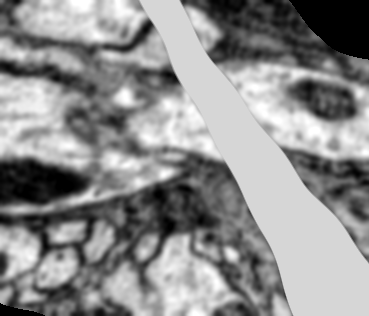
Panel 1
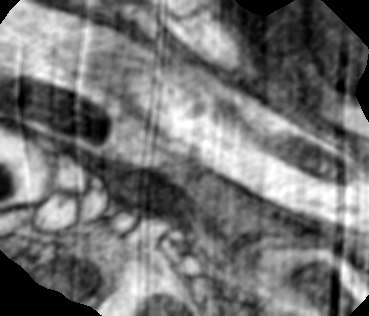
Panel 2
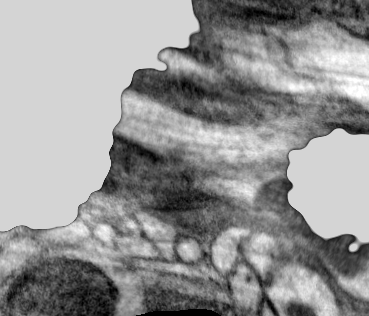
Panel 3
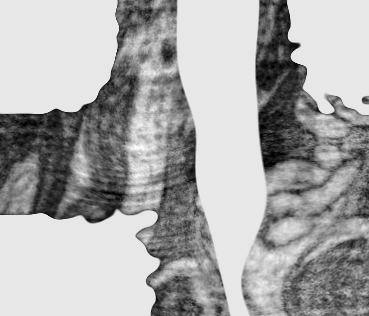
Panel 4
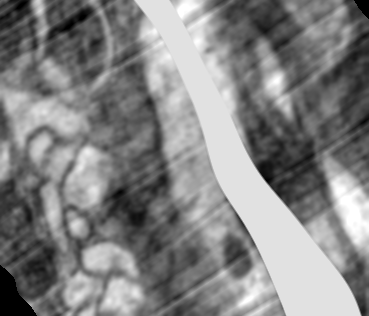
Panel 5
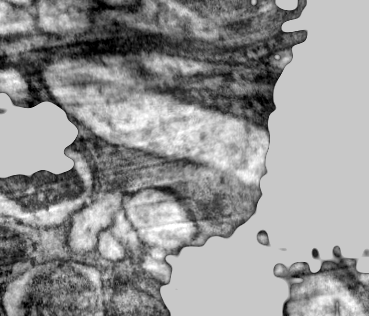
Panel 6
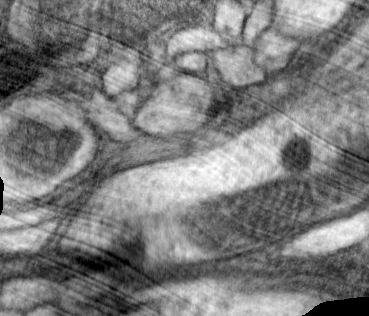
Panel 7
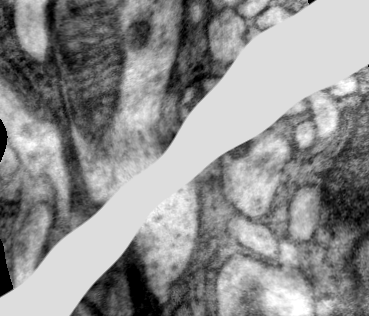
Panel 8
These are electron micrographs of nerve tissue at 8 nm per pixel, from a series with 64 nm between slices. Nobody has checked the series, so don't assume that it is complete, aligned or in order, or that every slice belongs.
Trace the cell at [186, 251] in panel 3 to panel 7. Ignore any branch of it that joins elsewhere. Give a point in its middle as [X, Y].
[190, 61]

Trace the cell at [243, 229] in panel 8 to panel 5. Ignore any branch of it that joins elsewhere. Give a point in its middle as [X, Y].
[25, 114]

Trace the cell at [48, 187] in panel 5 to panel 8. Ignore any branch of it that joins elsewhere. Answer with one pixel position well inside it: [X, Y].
[325, 107]

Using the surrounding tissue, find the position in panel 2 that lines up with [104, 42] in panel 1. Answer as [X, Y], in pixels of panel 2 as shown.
[177, 16]

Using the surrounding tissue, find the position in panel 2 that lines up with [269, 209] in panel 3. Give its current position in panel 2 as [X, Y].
[85, 138]

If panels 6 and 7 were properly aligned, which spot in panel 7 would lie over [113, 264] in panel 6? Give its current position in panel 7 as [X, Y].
[121, 59]

